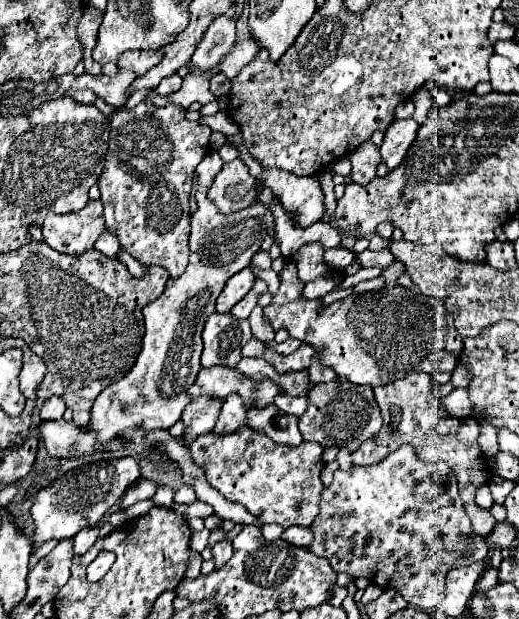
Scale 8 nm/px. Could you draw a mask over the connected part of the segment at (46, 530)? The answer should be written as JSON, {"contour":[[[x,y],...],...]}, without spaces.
{"contour":[[[122,457],[122,459],[112,459],[112,461],[96,461],[84,467],[66,471],[58,479],[54,479],[48,487],[38,489],[38,493],[32,499],[30,509],[34,525],[36,525],[32,552],[35,552],[46,541],[72,539],[80,529],[98,525],[102,515],[110,511],[112,505],[116,505],[116,501],[138,477],[140,477],[140,467],[136,459]]]}

